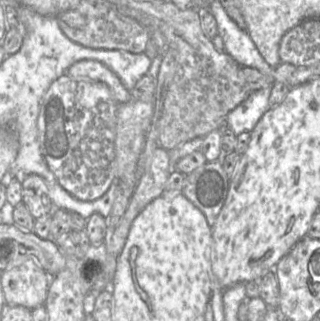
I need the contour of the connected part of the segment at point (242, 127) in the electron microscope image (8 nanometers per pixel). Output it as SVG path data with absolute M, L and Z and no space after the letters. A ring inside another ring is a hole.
M271 86L251 92L243 102L227 114L228 126L236 135L254 129L263 114L270 108L270 93Z

